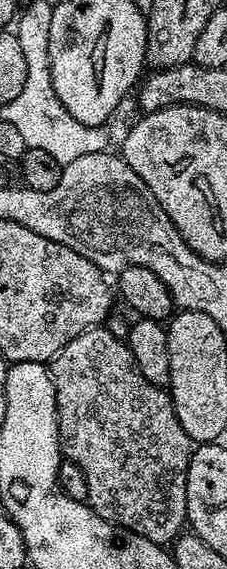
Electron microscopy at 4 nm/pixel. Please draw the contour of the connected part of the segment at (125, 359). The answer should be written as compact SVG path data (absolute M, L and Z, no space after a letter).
M104 325L90 327L87 331L78 333L74 341L70 341L47 364L47 369L54 381L54 393L56 394L56 416L60 422L60 449L65 460L75 463L86 477L86 485L89 486L87 504L98 517L110 521L116 527L122 527L126 531L133 531L135 535L146 537L150 541L161 545L168 545L176 536L185 530L188 510L186 509L186 473L192 460L194 444L192 438L182 429L178 417L174 413L171 394L163 387L156 387L138 369L134 357L130 353L127 343L118 341L107 331Z

